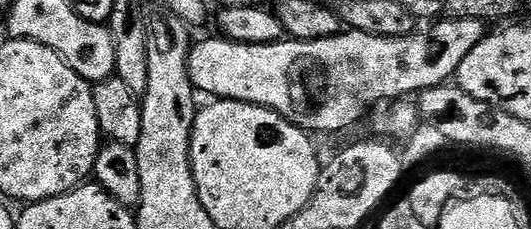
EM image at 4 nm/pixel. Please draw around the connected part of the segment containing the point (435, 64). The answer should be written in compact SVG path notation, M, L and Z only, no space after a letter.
M439 18L422 32L416 31L410 36L402 36L401 38L385 38L384 36L374 36L373 34L365 34L364 32L356 32L354 30L340 31L338 36L333 38L321 38L313 42L305 42L304 40L293 40L284 38L273 42L272 44L239 44L235 40L226 38L218 38L219 40L203 40L194 45L187 59L189 66L189 78L191 85L195 88L196 93L207 95L207 98L218 98L221 100L236 100L237 102L245 102L246 104L256 104L262 108L271 108L278 116L284 116L290 124L296 124L302 132L308 134L316 134L315 132L343 132L346 128L351 128L374 104L379 104L382 100L386 102L399 102L404 98L414 97L420 92L424 92L426 88L436 88L448 81L458 73L461 62L465 62L465 57L481 43L486 36L489 35L488 25L481 22L472 22L469 18Z

